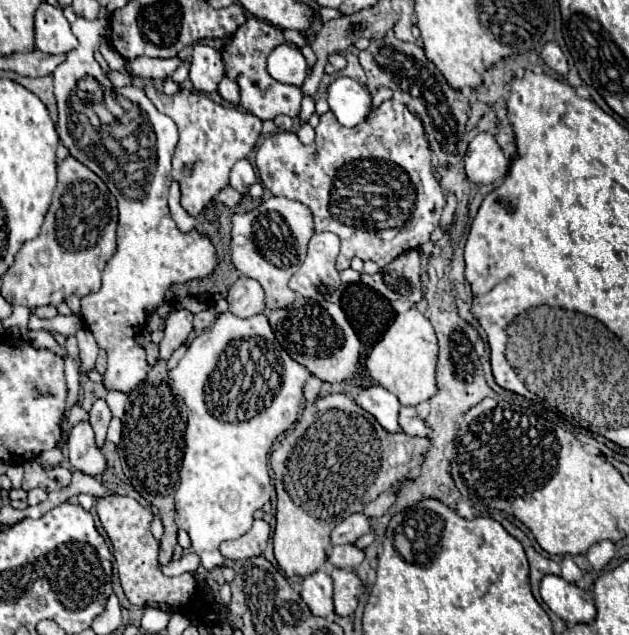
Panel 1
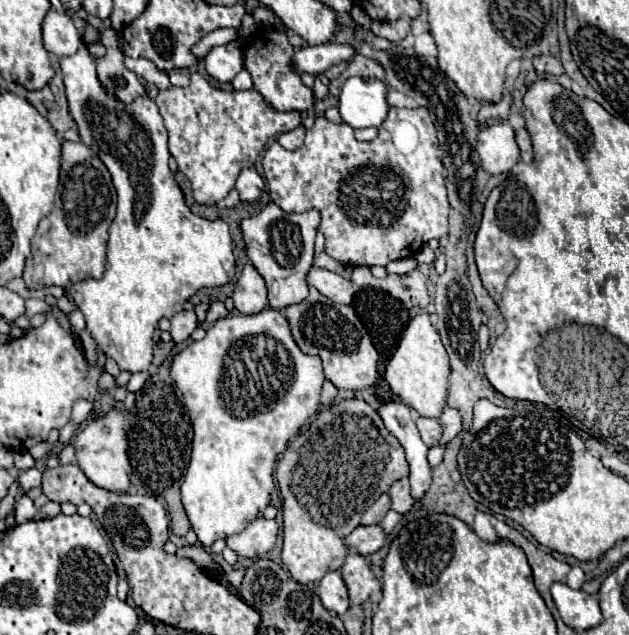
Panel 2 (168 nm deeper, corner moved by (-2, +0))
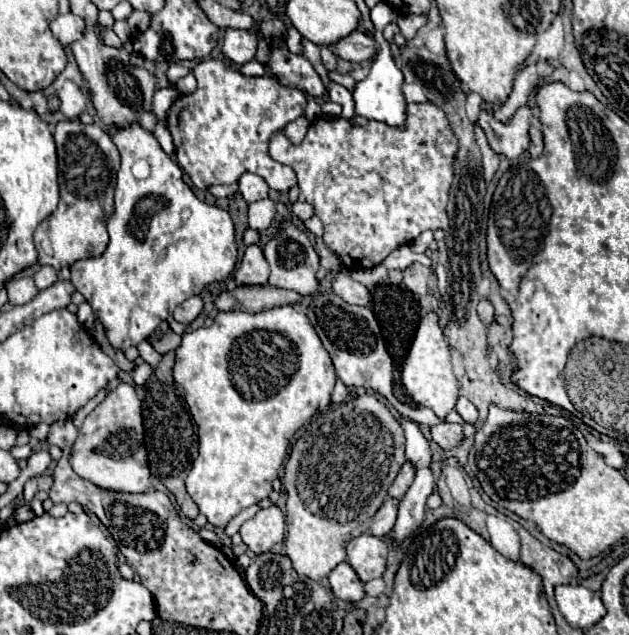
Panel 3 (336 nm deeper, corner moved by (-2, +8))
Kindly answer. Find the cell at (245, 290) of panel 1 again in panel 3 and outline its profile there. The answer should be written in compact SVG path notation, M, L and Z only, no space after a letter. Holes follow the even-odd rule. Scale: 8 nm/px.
M258 245L246 247L242 261L238 263L238 267L234 271L236 283L238 285L242 285L242 283L262 285L262 283L268 283L268 275L270 275L270 267L264 259L262 249Z

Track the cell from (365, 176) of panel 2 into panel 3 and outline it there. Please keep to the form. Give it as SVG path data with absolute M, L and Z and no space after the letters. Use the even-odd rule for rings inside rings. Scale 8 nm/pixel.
M410 103L404 129L374 121L368 121L366 127L356 127L344 117L320 117L310 123L306 139L300 145L292 145L284 133L274 135L270 141L270 157L294 169L300 185L300 201L312 205L314 215L324 225L322 239L326 247L340 257L346 269L372 269L396 247L410 245L422 231L448 227L446 203L454 179L456 151L458 141L448 117L434 103Z

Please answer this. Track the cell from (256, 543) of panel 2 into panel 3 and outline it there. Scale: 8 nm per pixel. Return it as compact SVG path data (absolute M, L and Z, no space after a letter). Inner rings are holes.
M272 505L268 509L260 509L252 519L248 519L240 527L240 535L250 547L250 551L264 553L284 539L284 525L286 519L282 511L276 505Z

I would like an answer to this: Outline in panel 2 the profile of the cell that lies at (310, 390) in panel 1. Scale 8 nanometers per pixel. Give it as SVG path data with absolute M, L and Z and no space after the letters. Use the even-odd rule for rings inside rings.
M324 381L322 391L320 391L320 403L322 403L322 405L330 405L330 403L334 401L336 393L338 393L338 389L336 389L330 381Z

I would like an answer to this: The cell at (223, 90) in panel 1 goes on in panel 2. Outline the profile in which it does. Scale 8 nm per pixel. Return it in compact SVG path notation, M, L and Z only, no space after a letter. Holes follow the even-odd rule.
M240 71L234 79L232 79L232 87L236 91L246 91L246 89L252 89L252 79L250 79L250 73L248 71Z

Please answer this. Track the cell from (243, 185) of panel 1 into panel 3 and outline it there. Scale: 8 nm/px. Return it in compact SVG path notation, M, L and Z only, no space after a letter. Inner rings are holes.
M244 173L240 177L238 185L240 185L240 193L242 193L246 203L254 203L254 201L260 201L260 199L268 197L266 181L262 177L254 175L254 173Z

